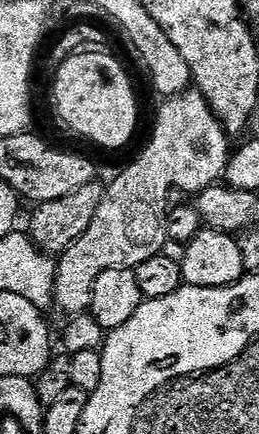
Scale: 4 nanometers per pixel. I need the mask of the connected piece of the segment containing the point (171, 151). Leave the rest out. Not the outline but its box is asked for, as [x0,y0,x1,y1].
[52,90,232,317]

